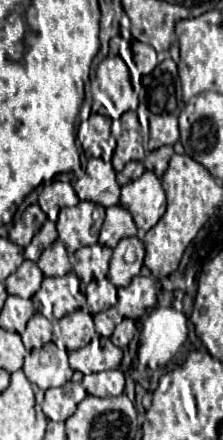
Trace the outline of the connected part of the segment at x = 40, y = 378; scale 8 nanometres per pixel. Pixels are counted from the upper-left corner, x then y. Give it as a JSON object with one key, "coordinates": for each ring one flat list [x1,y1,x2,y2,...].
{"coordinates":[[53,342,29,353,23,365,23,373,43,391,49,387,61,387,73,375,67,363,67,351,55,347]]}

